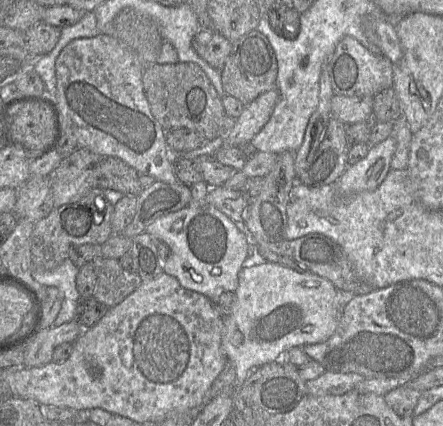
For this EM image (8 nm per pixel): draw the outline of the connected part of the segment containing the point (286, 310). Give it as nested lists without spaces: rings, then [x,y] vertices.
[[[273,262],[242,268],[238,275],[236,301],[232,313],[223,318],[222,349],[228,361],[236,368],[235,388],[241,386],[250,372],[275,360],[281,360],[292,347],[304,347],[326,341],[336,331],[341,311],[338,289],[327,279],[310,273],[301,273]]]

